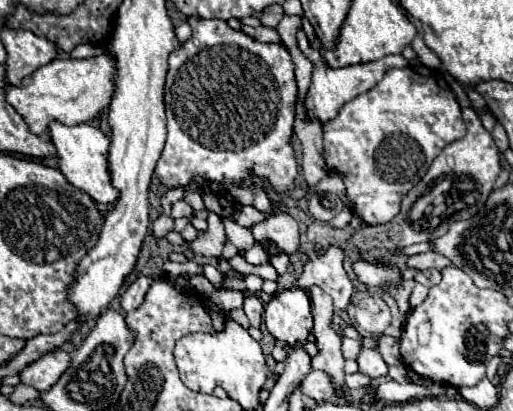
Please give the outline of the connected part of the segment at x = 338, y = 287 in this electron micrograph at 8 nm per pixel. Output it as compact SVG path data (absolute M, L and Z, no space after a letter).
M329 245L327 253L317 259L309 259L299 275L299 287L309 289L311 285L319 285L325 293L333 297L335 311L341 311L349 305L353 285L343 269L345 251L339 245Z

